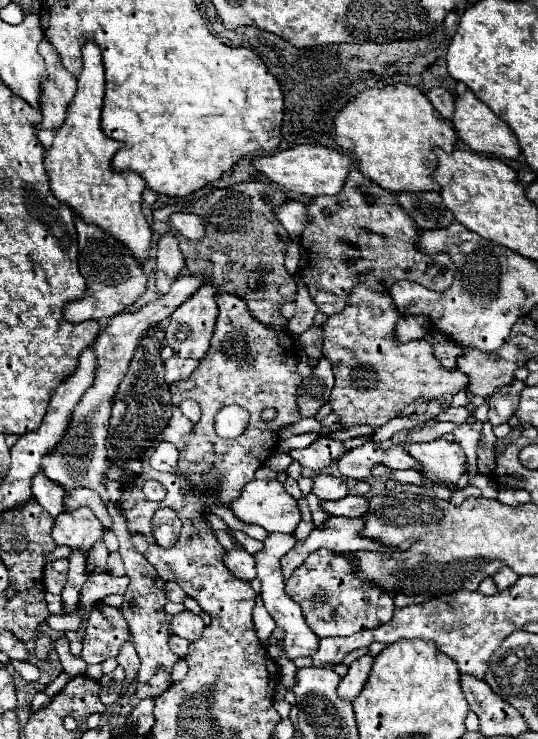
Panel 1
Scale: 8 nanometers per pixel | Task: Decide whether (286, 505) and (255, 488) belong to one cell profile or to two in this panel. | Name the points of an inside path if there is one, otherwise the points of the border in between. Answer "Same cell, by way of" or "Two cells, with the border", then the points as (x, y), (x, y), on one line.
Same cell, by way of (272, 495)

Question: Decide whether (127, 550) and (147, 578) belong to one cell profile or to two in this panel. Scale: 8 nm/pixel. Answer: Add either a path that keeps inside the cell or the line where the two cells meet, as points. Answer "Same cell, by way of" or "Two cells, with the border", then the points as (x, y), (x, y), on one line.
Same cell, by way of (130, 571)

